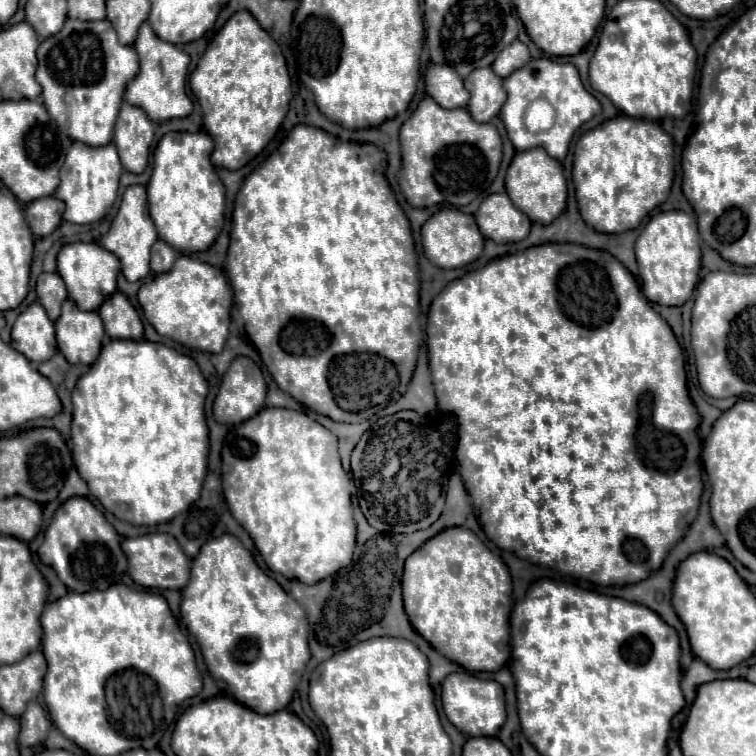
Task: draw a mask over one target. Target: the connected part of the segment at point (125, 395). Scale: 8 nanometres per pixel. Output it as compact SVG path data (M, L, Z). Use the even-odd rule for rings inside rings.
M147 339L141 341L109 341L103 345L103 351L99 353L99 359L89 367L89 371L77 381L77 387L73 391L73 423L71 423L71 441L73 441L73 461L79 471L79 475L87 481L89 493L101 501L101 505L111 511L115 517L121 517L121 521L127 521L131 525L159 525L163 521L171 521L179 513L183 513L191 503L195 503L201 495L201 485L207 475L207 455L209 455L209 427L205 423L203 415L203 401L207 395L207 381L203 379L197 363L177 353L171 347L165 347L161 343L151 343Z

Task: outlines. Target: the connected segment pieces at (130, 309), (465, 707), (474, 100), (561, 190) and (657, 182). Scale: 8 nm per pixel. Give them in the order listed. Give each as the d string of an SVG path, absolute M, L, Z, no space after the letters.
M117 291L99 307L99 317L103 319L105 331L111 339L141 339L143 323L139 319L137 309L129 303L129 299Z
M467 671L451 673L443 681L443 711L447 719L467 737L495 737L505 723L505 701L503 701L503 687L491 679L479 679Z
M483 67L479 71L471 71L465 79L465 87L471 93L467 109L471 111L471 117L479 123L491 121L495 115L499 115L507 93L503 89L503 79L499 79L491 67Z
M541 147L531 151L521 151L513 157L507 169L505 187L515 207L519 207L533 223L549 225L563 213L567 203L567 181L563 175L563 167L557 159L551 159L547 151L543 151Z
M617 115L575 145L573 183L581 217L601 233L625 233L661 205L673 185L673 137L659 123Z

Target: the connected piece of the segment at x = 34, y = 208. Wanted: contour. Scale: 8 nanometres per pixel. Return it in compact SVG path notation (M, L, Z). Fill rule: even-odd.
M57 197L35 199L27 205L25 217L35 237L47 237L63 221L63 201L59 201Z

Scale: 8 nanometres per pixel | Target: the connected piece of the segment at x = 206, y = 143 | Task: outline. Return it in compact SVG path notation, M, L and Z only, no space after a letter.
M167 133L153 155L153 175L147 185L149 215L159 237L179 251L209 249L221 227L225 211L225 187L211 165L213 139L205 133Z

